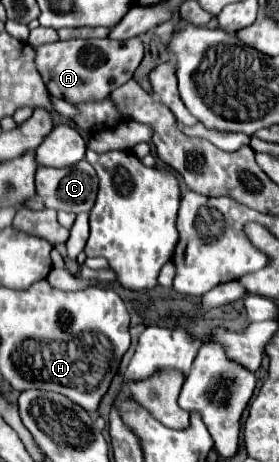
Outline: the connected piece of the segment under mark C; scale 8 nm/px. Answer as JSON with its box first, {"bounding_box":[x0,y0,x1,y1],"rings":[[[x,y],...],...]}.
{"bounding_box":[35,159,97,213],"rings":[[[83,159],[73,167],[51,169],[37,167],[35,173],[37,195],[43,199],[47,209],[67,211],[67,213],[83,213],[91,211],[97,195],[97,173]]]}

